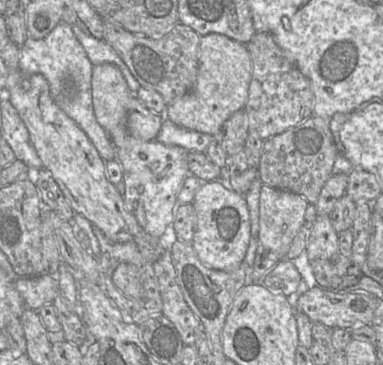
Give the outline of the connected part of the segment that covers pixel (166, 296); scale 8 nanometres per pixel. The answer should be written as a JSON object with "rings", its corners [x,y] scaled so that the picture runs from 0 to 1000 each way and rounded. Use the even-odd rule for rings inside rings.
{"rings":[[[428,685],[399,734],[415,778],[426,863],[452,885],[480,945],[507,945],[530,893],[480,822],[446,715],[446,688]]]}

